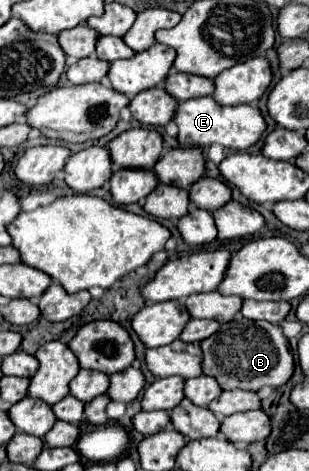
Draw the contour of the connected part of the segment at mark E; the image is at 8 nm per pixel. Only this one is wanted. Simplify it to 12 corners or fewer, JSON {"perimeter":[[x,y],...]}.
{"perimeter":[[182,101],[182,147],[248,149],[266,131],[256,105]]}

